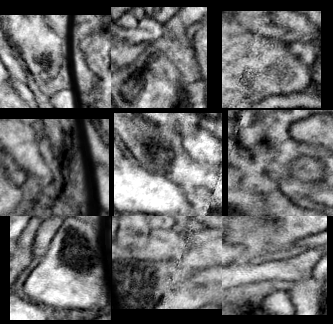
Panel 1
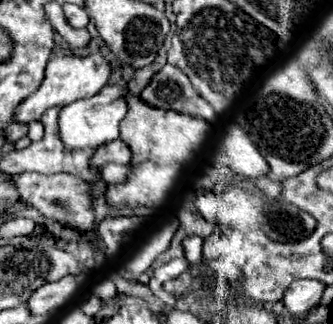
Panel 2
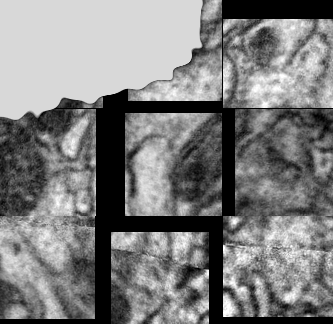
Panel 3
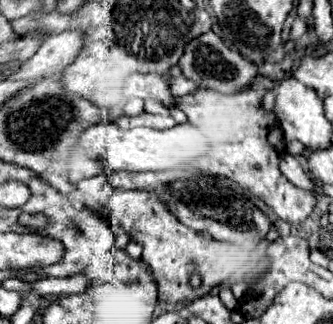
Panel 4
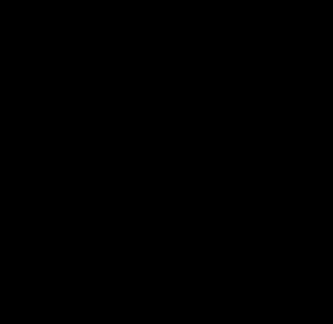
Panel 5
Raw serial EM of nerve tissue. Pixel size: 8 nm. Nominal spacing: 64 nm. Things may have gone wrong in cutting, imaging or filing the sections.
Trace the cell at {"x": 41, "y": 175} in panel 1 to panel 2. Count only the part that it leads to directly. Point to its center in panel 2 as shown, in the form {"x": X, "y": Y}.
{"x": 90, "y": 122}

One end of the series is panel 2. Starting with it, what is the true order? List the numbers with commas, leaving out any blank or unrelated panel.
2, 4, 3, 1

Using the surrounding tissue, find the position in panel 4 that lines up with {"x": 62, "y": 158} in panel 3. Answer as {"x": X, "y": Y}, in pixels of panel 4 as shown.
{"x": 174, "y": 77}

